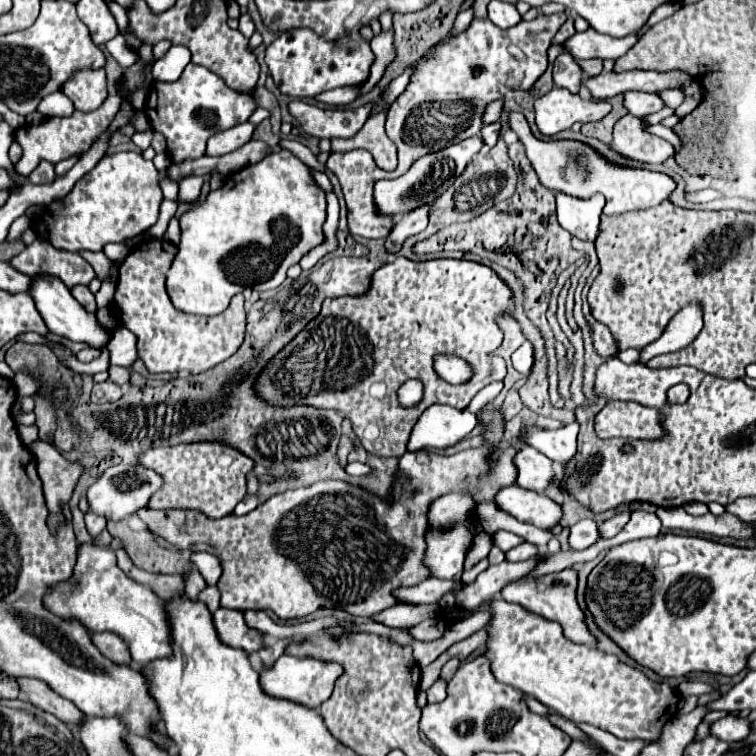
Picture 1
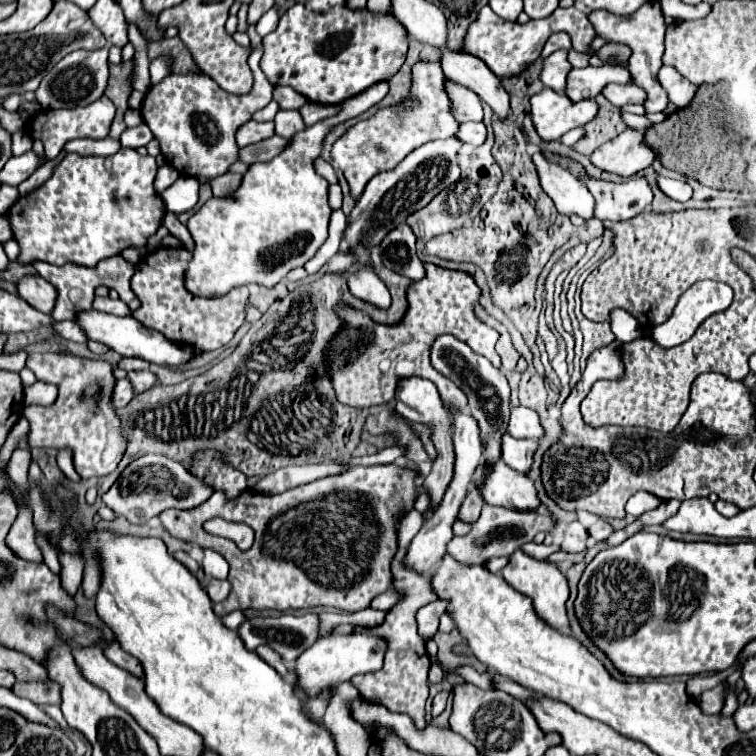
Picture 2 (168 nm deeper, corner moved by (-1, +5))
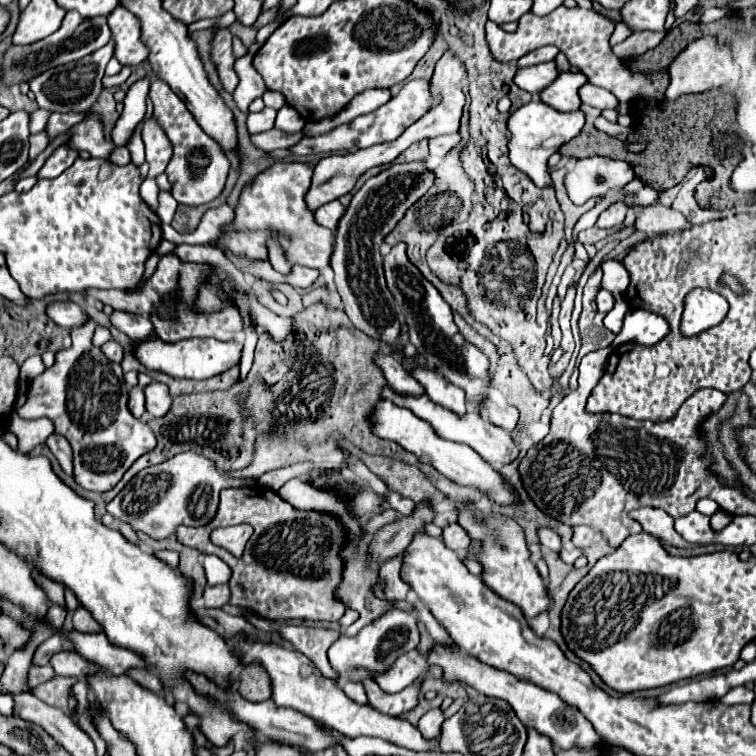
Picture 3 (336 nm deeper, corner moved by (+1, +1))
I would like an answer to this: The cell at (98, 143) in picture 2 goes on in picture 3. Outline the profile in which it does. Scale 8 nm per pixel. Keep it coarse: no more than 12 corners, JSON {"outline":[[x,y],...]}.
{"outline":[[117,147],[111,155],[115,165],[129,165],[131,153],[127,147]]}

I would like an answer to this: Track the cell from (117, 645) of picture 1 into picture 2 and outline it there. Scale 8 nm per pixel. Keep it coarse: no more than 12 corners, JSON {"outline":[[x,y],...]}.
{"outline":[[117,639],[103,649],[105,657],[117,667],[143,677],[139,661],[121,649]]}

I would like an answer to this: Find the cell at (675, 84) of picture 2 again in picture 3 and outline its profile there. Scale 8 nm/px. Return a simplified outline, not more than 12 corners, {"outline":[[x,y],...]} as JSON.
{"outline":[[593,9],[487,23],[497,61],[555,45],[619,105],[665,97],[669,73],[633,73],[611,51],[615,23]]}

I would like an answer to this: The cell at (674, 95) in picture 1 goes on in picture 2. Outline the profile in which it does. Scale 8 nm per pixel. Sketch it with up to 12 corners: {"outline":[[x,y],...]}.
{"outline":[[659,3],[633,17],[589,15],[597,37],[633,49],[633,83],[647,91],[645,109],[663,111],[657,81],[667,25]]}

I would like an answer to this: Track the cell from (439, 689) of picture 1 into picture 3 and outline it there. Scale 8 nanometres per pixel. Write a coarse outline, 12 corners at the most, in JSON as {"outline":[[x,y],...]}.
{"outline":[[443,711],[425,713],[417,729],[425,739],[441,735]]}

